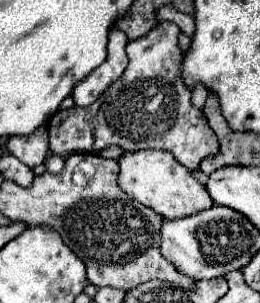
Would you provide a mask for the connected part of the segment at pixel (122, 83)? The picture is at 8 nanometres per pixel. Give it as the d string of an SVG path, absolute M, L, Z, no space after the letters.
M163 21L149 31L149 35L129 41L129 65L125 73L105 89L91 107L71 107L51 117L47 127L49 149L61 157L69 153L101 151L109 145L117 145L125 151L165 149L189 171L199 169L205 157L217 155L217 137L209 129L201 109L193 107L191 91L181 77L183 53L177 45L179 33L175 23Z

